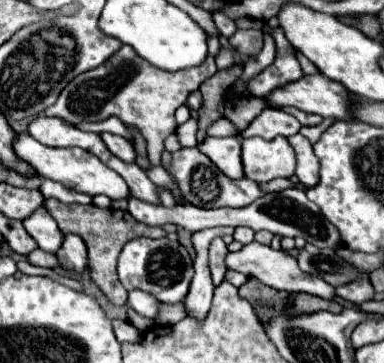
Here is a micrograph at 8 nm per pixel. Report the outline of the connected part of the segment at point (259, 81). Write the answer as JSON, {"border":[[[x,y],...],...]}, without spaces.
{"border":[[[278,27],[272,35],[274,35],[274,41],[276,41],[276,49],[278,49],[276,51],[276,59],[260,75],[256,75],[254,79],[250,79],[248,91],[254,97],[266,97],[268,91],[276,89],[278,85],[286,85],[286,83],[298,81],[304,75],[302,69],[300,69],[298,59],[294,57],[292,45],[284,37],[282,29]]]}

